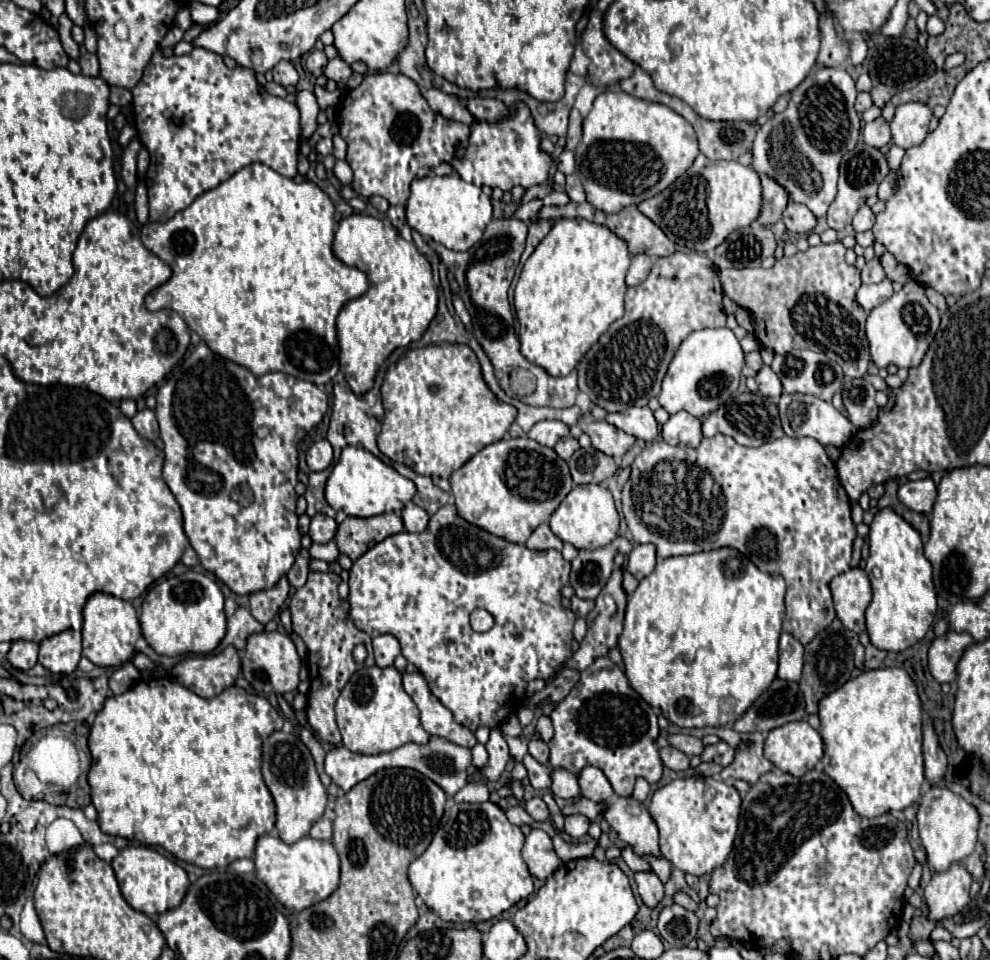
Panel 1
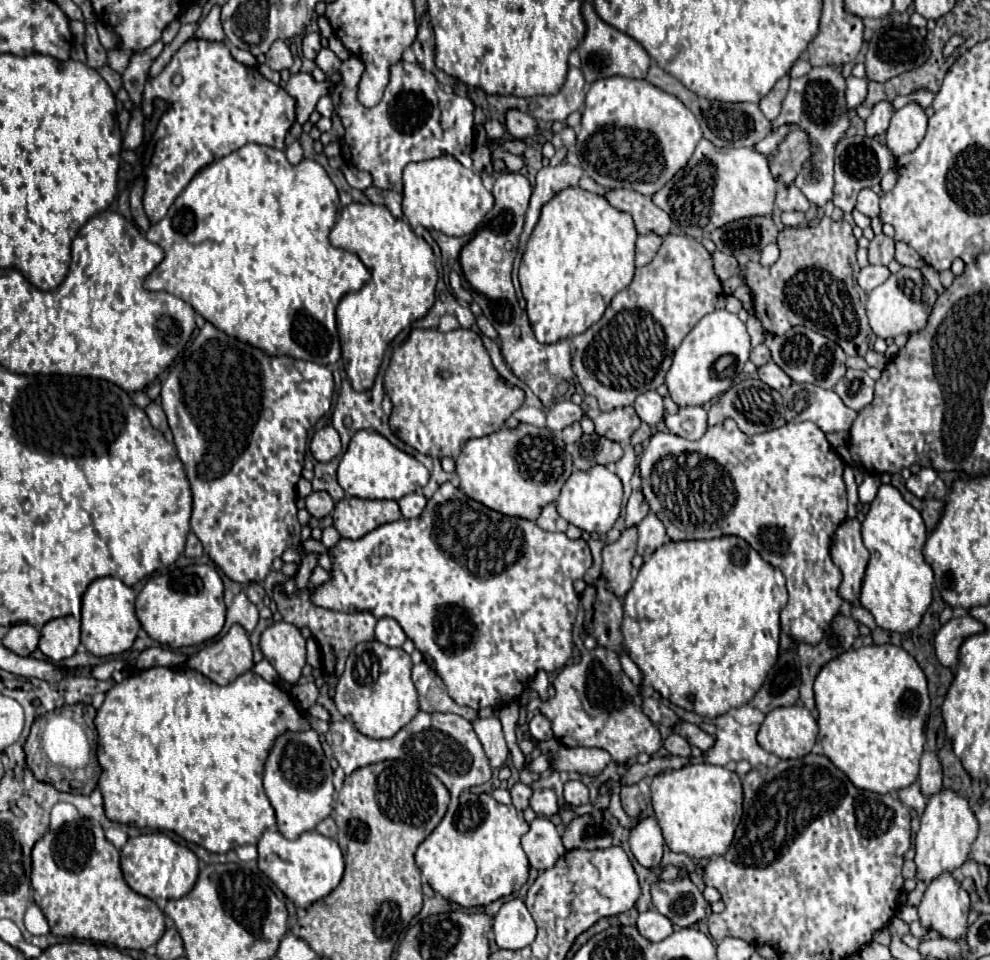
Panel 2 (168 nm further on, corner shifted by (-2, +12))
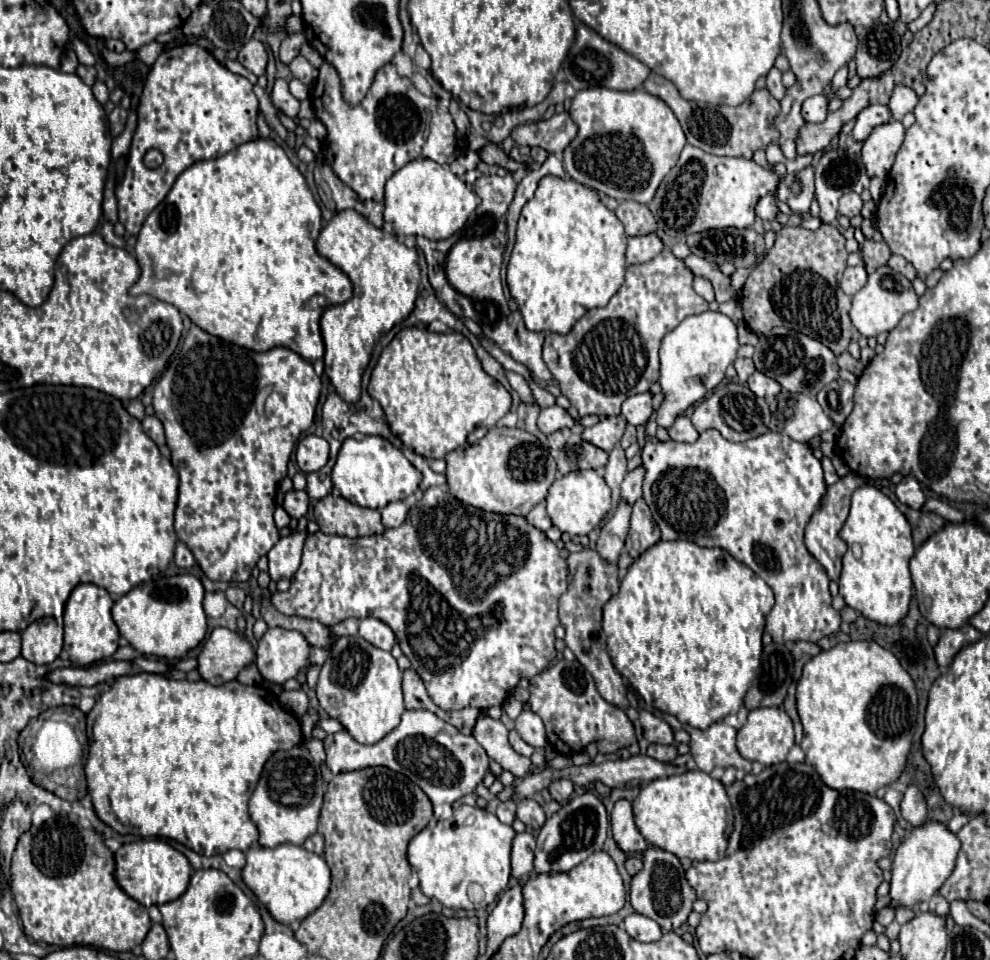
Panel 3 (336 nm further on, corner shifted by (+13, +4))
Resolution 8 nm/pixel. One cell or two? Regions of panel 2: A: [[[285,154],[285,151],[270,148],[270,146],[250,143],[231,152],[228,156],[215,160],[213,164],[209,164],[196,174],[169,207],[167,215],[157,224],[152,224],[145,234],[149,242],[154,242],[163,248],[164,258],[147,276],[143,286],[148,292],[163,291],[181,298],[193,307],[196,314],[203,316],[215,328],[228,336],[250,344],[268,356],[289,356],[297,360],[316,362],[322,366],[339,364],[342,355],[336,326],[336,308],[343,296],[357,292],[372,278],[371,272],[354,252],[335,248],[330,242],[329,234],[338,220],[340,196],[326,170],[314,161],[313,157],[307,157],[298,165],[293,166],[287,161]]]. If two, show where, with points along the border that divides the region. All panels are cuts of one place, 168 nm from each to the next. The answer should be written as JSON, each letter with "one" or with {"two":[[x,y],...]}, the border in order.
{"A":"one"}

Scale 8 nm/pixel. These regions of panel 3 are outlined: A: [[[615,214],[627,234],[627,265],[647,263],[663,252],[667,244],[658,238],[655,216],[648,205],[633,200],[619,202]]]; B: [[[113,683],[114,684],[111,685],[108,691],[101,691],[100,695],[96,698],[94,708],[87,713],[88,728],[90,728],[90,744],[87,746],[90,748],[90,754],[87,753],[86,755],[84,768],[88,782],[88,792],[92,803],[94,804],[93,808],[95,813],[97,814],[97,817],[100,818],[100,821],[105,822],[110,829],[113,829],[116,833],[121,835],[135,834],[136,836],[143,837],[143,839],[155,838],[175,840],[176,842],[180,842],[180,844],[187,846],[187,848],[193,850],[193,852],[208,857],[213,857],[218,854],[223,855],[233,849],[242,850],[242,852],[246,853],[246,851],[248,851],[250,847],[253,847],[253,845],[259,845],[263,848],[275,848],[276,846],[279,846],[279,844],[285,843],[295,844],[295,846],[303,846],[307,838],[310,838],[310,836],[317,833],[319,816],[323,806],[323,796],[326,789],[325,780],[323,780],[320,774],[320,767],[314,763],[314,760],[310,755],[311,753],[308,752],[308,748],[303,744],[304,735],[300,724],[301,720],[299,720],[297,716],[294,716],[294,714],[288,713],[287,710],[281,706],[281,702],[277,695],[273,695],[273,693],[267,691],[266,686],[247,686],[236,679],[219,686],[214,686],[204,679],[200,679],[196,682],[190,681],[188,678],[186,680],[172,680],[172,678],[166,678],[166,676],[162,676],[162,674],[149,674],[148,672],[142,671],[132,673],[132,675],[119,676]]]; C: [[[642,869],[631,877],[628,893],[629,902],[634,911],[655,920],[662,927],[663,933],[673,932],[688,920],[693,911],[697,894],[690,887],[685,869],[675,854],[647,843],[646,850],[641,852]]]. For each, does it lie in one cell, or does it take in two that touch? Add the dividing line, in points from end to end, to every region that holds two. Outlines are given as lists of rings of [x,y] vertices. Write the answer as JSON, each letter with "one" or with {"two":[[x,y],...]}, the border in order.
{"A":{"two":[[657,233],[651,232],[627,237]]},"B":{"two":[[302,743],[277,750],[262,768],[247,810],[257,829],[257,844]]},"C":"one"}

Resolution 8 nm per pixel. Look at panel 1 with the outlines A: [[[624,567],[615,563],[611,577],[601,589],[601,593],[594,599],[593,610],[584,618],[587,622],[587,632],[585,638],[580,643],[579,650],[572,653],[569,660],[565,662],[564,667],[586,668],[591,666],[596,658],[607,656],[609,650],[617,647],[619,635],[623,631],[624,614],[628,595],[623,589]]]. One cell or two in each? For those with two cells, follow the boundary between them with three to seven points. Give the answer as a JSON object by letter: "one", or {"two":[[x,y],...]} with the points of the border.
{"A":"one"}

